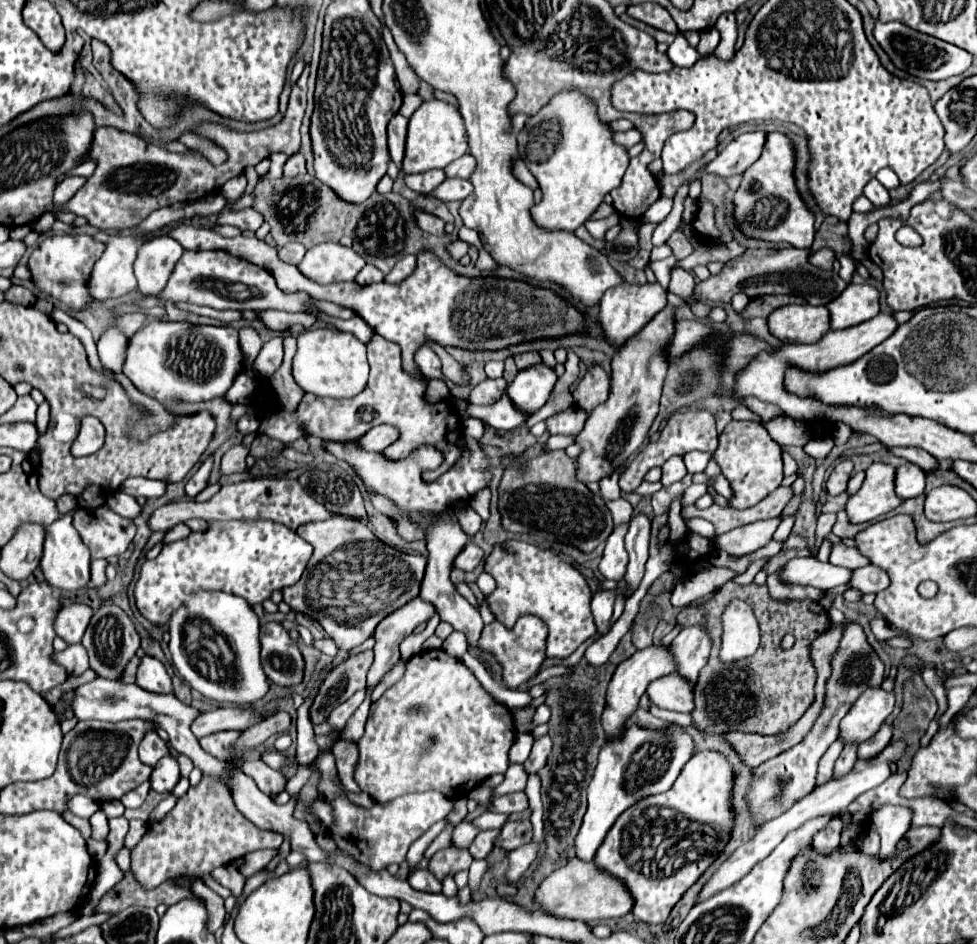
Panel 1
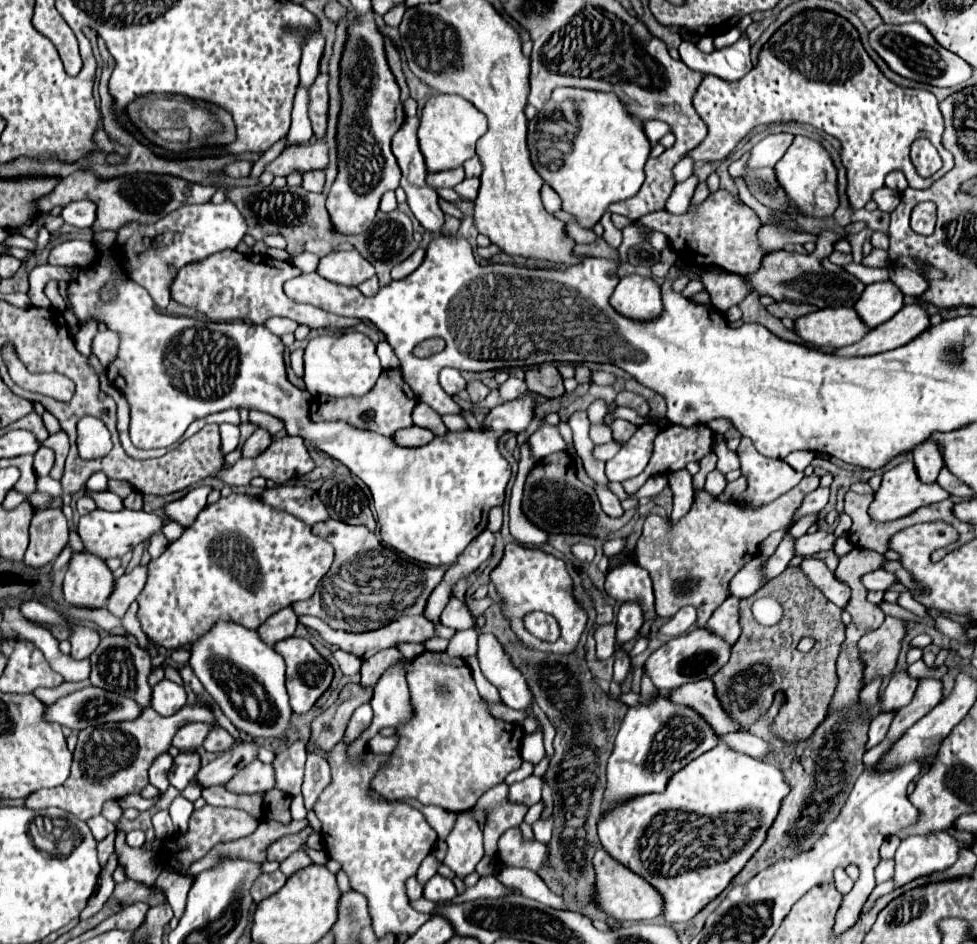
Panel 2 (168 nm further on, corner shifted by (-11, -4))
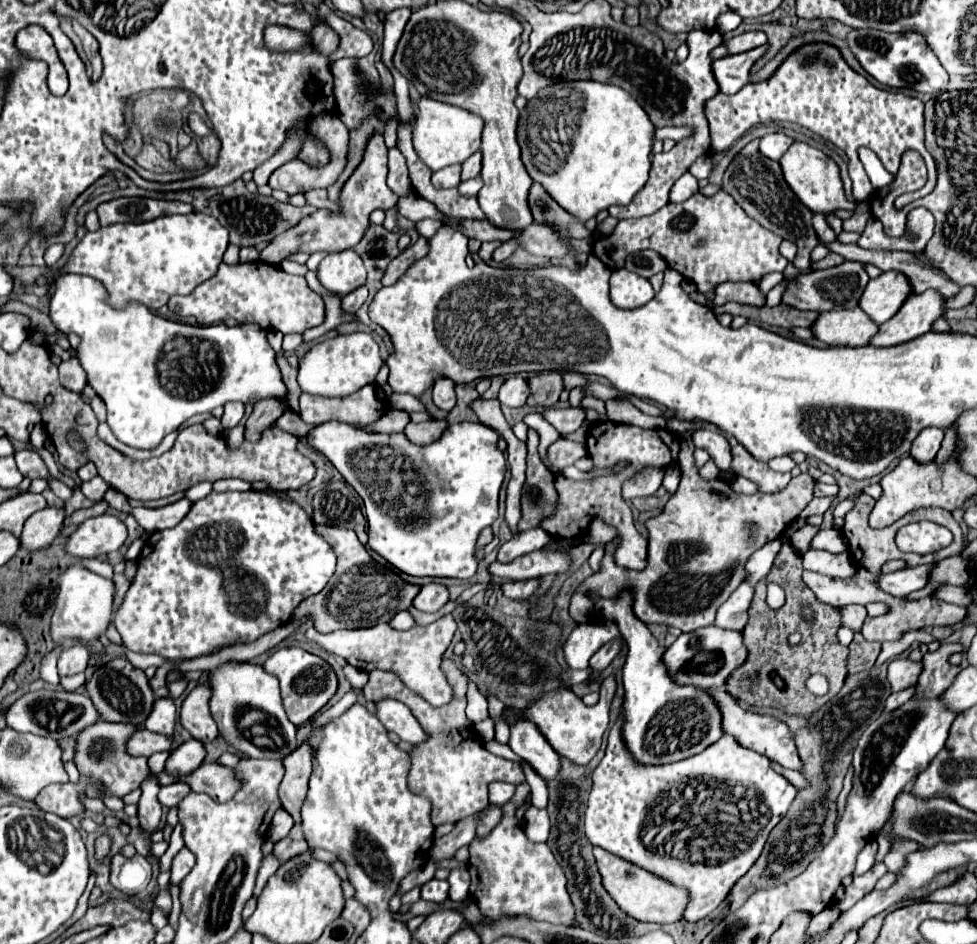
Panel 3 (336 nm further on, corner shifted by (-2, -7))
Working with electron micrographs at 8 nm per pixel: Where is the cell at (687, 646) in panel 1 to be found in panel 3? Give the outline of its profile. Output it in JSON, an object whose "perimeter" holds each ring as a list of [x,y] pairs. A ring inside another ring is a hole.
{"perimeter":[[[744,581],[730,595],[730,599],[720,607],[720,611],[716,615],[716,625],[724,627],[724,629],[742,631],[748,621],[748,607],[752,603],[752,597],[754,597],[754,587],[748,581]]]}

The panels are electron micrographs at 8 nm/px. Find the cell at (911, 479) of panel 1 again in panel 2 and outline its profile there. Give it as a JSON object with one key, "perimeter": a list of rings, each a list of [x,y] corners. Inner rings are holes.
{"perimeter":[[[927,440],[925,444],[913,448],[913,456],[919,480],[925,484],[933,484],[939,476],[939,470],[943,468],[943,458],[937,444],[933,440]]]}

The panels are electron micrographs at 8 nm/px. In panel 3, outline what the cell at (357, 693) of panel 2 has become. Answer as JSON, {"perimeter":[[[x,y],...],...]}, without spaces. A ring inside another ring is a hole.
{"perimeter":[[[298,747],[292,755],[284,759],[284,779],[280,783],[280,803],[292,815],[296,823],[300,823],[300,807],[304,803],[308,791],[308,777],[312,771],[312,755],[308,747]]]}

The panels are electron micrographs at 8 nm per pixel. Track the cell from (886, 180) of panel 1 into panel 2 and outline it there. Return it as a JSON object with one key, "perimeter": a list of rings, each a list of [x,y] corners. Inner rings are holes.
{"perimeter":[[[891,172],[885,178],[885,186],[895,192],[903,192],[907,188],[907,178],[903,176],[903,172]]]}

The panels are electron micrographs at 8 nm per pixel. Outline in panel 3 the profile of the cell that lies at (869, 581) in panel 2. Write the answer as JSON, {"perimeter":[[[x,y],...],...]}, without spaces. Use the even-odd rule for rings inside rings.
{"perimeter":[[[928,563],[928,565],[906,567],[902,571],[882,575],[880,577],[880,589],[888,591],[890,595],[896,595],[896,597],[906,597],[912,591],[924,589],[928,585],[932,569],[934,569],[934,563]]]}

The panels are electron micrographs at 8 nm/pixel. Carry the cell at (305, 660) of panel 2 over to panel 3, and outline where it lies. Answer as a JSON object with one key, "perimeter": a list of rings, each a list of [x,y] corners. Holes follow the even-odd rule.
{"perimeter":[[[300,647],[278,649],[274,655],[270,655],[264,661],[262,667],[264,667],[266,673],[278,677],[284,709],[288,713],[288,719],[296,727],[308,723],[334,697],[334,693],[338,689],[338,679],[336,679],[336,673],[332,671],[332,667],[324,659],[304,651]]]}

